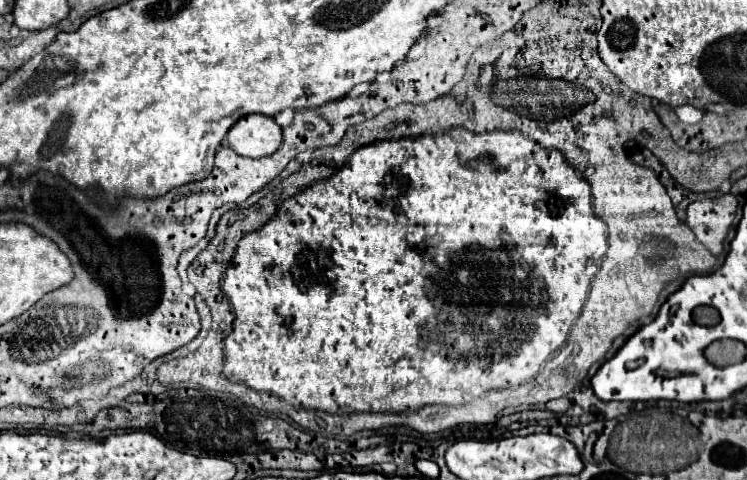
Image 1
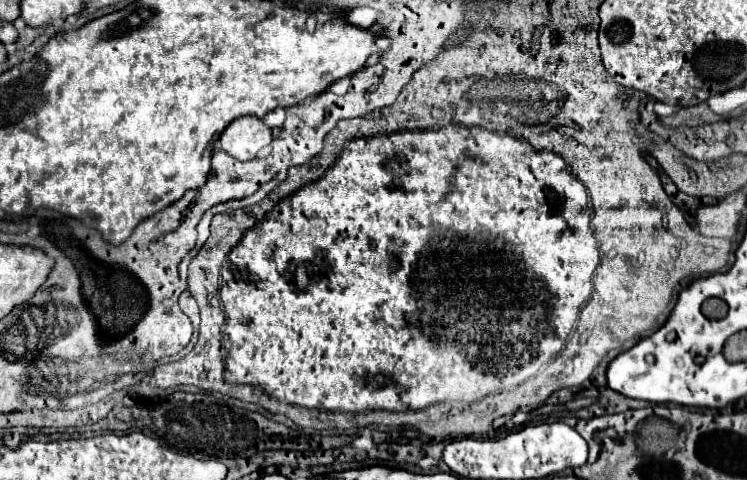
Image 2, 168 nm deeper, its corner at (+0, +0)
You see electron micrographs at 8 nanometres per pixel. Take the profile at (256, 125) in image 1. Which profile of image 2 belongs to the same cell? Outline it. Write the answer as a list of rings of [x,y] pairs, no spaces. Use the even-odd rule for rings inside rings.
[[[239,117],[225,127],[219,143],[237,161],[249,161],[271,143],[271,129],[257,117]]]

